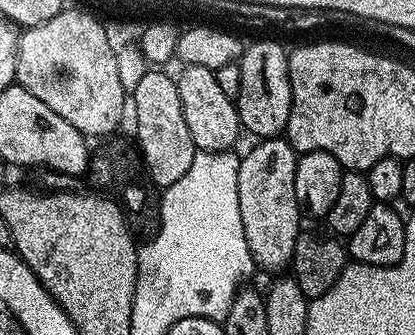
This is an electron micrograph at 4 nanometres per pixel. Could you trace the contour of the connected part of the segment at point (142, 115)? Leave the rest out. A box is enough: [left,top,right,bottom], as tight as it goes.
[130,68,197,188]

